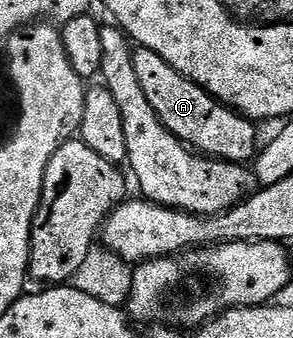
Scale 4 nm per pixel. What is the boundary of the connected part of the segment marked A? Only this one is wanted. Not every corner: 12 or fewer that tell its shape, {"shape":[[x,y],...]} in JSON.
{"shape":[[152,50],[132,63],[177,140],[216,160],[255,155],[255,121]]}

